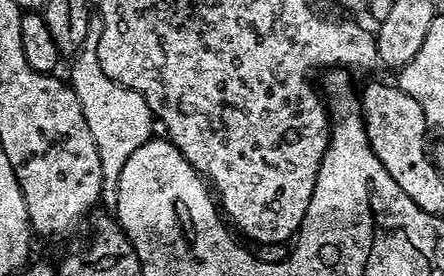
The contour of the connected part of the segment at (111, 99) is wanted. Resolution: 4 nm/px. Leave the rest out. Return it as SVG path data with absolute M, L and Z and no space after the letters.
M92 27L85 35L85 41L79 52L74 54L69 84L85 111L85 123L89 123L89 132L93 134L93 143L97 143L97 155L101 155L101 175L104 186L118 186L121 167L125 167L129 155L137 147L152 140L151 121L153 114L149 103L137 91L109 79L101 71L101 59L97 59L97 42L101 39L101 28Z

